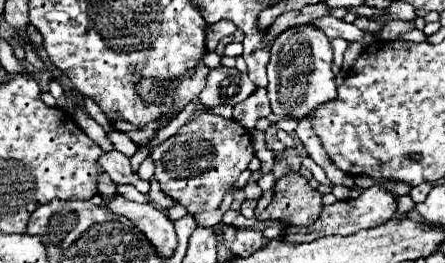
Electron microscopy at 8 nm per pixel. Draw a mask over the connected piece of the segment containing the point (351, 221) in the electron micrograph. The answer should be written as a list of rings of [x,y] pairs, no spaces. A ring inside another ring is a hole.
[[[370,187],[366,189],[360,197],[356,199],[344,199],[344,201],[336,201],[332,205],[326,205],[322,215],[318,217],[318,221],[310,227],[290,227],[288,229],[288,239],[286,241],[292,241],[292,243],[308,243],[308,241],[314,241],[318,237],[326,237],[326,235],[350,235],[350,233],[358,233],[362,229],[368,229],[368,227],[376,227],[380,223],[386,223],[386,219],[390,219],[398,209],[398,201],[396,197],[384,189],[384,187]]]

